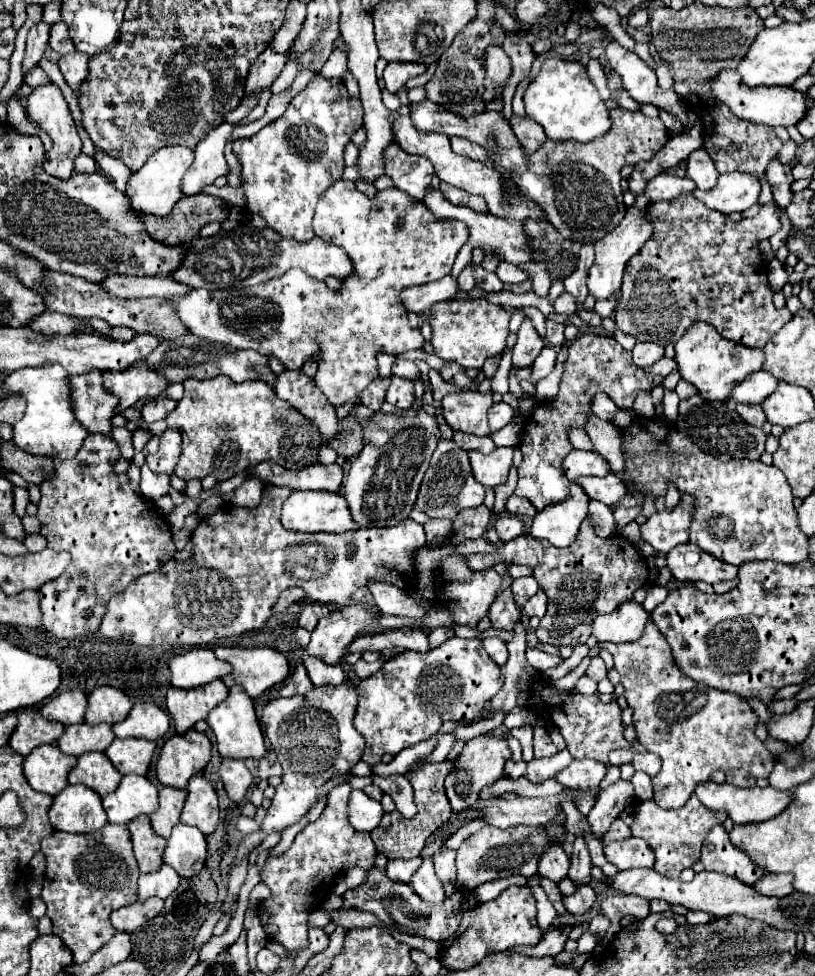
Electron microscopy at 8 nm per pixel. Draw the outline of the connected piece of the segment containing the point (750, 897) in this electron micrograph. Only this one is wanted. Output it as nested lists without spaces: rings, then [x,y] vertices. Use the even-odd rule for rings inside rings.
[[[636,868],[636,870],[622,870],[612,878],[612,886],[618,888],[624,894],[636,894],[640,898],[646,900],[664,900],[668,904],[682,904],[688,910],[702,910],[708,912],[716,918],[726,918],[732,914],[742,914],[750,920],[758,920],[764,922],[772,928],[784,928],[784,930],[796,930],[796,926],[792,922],[788,922],[786,918],[782,918],[780,910],[778,910],[778,898],[770,898],[770,896],[762,896],[758,892],[754,892],[748,884],[736,880],[736,878],[728,878],[720,872],[700,872],[694,876],[692,882],[682,882],[682,880],[670,880],[664,878],[660,872],[656,872],[654,868]]]

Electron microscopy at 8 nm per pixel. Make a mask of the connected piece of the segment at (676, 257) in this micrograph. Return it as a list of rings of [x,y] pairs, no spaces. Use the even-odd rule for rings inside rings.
[[[682,194],[670,202],[654,202],[646,208],[646,218],[652,222],[652,236],[644,248],[658,248],[658,268],[650,260],[650,278],[634,282],[634,294],[624,294],[618,300],[614,320],[618,330],[634,336],[640,342],[656,342],[660,346],[674,344],[684,330],[702,320],[712,324],[724,338],[732,342],[742,342],[748,348],[762,348],[776,330],[792,320],[792,312],[776,308],[772,304],[774,290],[768,286],[762,254],[758,250],[760,240],[770,238],[778,228],[778,212],[774,204],[764,204],[760,214],[754,218],[744,218],[734,222],[729,216],[722,216],[716,210],[708,210],[692,194]]]

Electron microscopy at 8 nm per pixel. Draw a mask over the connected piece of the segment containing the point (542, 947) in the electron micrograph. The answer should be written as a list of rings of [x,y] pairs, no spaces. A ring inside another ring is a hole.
[[[570,926],[548,930],[536,946],[512,948],[508,954],[526,954],[526,956],[536,956],[536,958],[540,958],[540,956],[556,956],[556,954],[560,954],[560,950],[564,950],[564,944],[568,940],[568,932],[570,932]]]

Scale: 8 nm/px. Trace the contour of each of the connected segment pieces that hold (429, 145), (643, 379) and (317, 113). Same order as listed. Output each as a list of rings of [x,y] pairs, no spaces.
[[[400,118],[396,124],[394,124],[394,140],[396,144],[408,152],[408,154],[418,154],[418,156],[424,156],[432,162],[438,178],[442,182],[448,182],[456,188],[462,188],[470,194],[476,194],[476,196],[482,196],[486,200],[486,206],[488,206],[488,212],[498,216],[498,218],[510,218],[510,220],[524,220],[524,218],[544,218],[544,212],[530,200],[526,200],[524,196],[516,198],[510,206],[506,206],[502,194],[504,194],[504,188],[502,188],[502,176],[492,170],[490,166],[482,166],[482,162],[472,162],[470,158],[464,158],[460,154],[454,154],[452,148],[450,148],[450,140],[446,134],[420,134],[408,118]]]
[[[586,332],[572,340],[568,346],[568,358],[564,362],[564,374],[558,396],[546,402],[538,402],[536,408],[522,420],[520,450],[524,460],[518,468],[518,486],[514,494],[528,498],[538,512],[544,510],[548,504],[562,502],[564,498],[568,498],[570,480],[562,470],[564,458],[572,452],[568,432],[572,428],[584,428],[588,424],[592,416],[592,398],[598,392],[604,392],[614,400],[618,408],[630,410],[638,392],[652,390],[654,386],[662,384],[662,380],[674,370],[678,370],[674,358],[662,358],[650,368],[634,366],[632,354],[624,350],[612,336],[606,334]]]
[[[314,76],[308,86],[290,102],[288,110],[264,126],[258,134],[250,138],[238,138],[232,142],[232,150],[242,166],[242,190],[246,196],[244,212],[262,216],[268,222],[268,228],[278,232],[282,238],[294,238],[296,242],[310,242],[314,238],[312,218],[314,208],[320,194],[338,182],[344,172],[344,148],[354,136],[354,132],[362,128],[362,104],[358,98],[352,98],[340,78],[326,80],[322,76]]]

